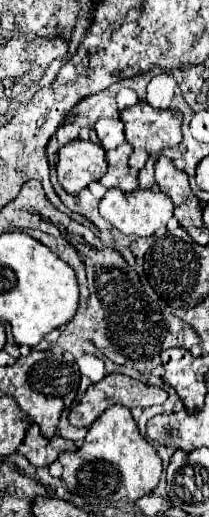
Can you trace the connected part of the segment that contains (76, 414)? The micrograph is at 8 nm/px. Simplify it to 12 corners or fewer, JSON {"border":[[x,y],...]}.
{"border":[[124,374],[92,384],[70,410],[72,426],[90,426],[106,408],[162,404],[166,390]]}

